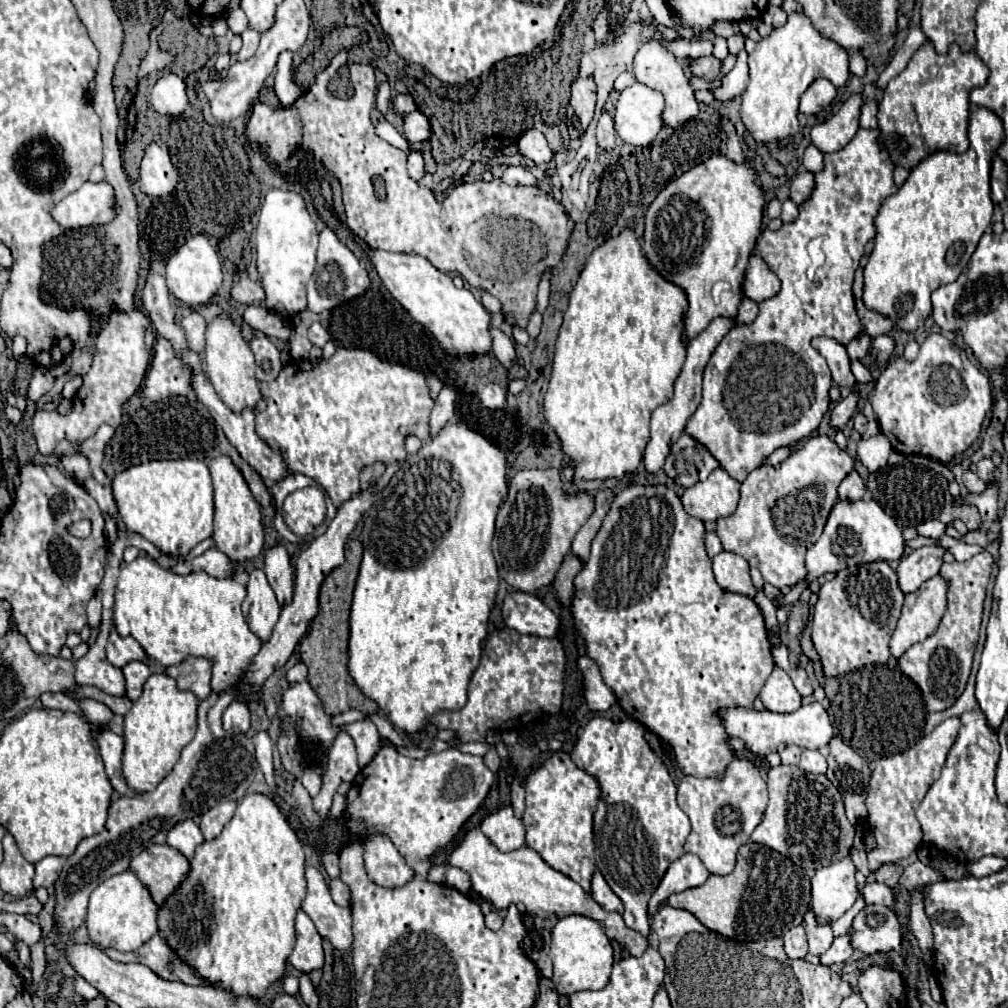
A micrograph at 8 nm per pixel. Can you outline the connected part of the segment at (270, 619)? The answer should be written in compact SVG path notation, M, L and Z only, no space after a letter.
M262 570L250 572L250 580L248 580L246 588L248 588L248 596L242 604L242 612L246 616L250 630L262 642L266 642L266 640L270 640L270 632L274 630L274 624L278 620L280 604Z

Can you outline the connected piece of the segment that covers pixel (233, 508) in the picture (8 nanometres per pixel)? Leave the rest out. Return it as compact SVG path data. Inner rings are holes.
M216 456L210 462L210 474L214 480L214 542L220 552L226 552L232 560L244 562L248 558L256 558L262 552L264 544L264 528L260 516L260 504L254 500L240 468L228 456Z

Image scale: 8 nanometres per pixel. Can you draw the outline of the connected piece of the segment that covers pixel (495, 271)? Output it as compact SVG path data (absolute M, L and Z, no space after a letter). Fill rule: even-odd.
M346 52L336 54L336 56L332 58L330 66L328 66L324 72L320 72L320 74L316 76L316 84L308 90L308 94L304 94L302 98L298 98L290 108L276 108L276 110L274 110L274 108L270 108L270 106L266 106L266 104L260 104L260 102L254 104L252 116L250 116L248 126L246 126L246 136L248 136L250 144L256 146L256 148L260 148L260 150L268 156L268 162L278 162L278 164L286 162L294 148L298 148L298 146L310 148L310 152L312 152L316 158L320 158L320 160L324 162L324 166L340 180L342 192L344 192L346 224L354 234L358 234L360 238L364 238L370 248L374 248L374 250L376 250L376 248L378 248L378 250L388 250L388 252L410 252L410 254L418 254L418 256L424 256L426 260L430 260L430 262L434 264L434 268L438 268L440 272L460 272L460 276L462 276L470 286L480 288L480 290L486 290L486 292L490 292L492 296L496 296L496 298L502 302L502 314L504 314L504 318L506 318L508 324L518 326L518 328L526 328L530 316L532 316L534 310L536 310L536 290L538 290L538 284L540 284L540 280L542 280L544 270L552 270L552 268L562 260L562 256L564 256L564 252L566 252L566 248L568 248L568 244L570 244L570 236L572 236L572 232L574 232L574 220L570 218L570 214L566 212L566 208L564 208L552 194L540 192L536 186L508 186L502 178L494 178L492 182L476 180L476 182L460 184L458 188L454 188L454 192L452 192L444 202L436 202L430 188L420 186L418 182L414 182L414 180L408 176L408 170L406 170L406 152L402 152L402 150L390 146L388 142L380 140L380 138L374 134L374 126L372 126L372 120L370 120L370 112L372 112L372 108L374 108L376 82L372 80L372 86L358 86L358 90L354 90L354 96L352 96L352 98L336 98L336 96L330 92L330 88L328 88L328 86L330 86L330 80L336 76L336 72L338 72L342 66L346 66ZM374 176L382 176L382 178L384 178L384 184L386 184L386 196L384 196L384 198L378 198L376 192L374 192L374 186L372 186L372 178L374 178Z

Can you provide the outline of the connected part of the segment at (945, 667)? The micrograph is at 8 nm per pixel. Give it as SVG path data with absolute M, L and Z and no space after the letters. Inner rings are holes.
M984 550L984 552L976 554L974 558L970 558L968 562L942 564L940 574L948 576L948 582L950 582L946 614L942 616L942 622L932 636L928 636L924 642L910 646L910 650L906 650L898 660L900 670L908 678L912 678L918 684L918 688L922 690L928 712L938 712L938 710L950 708L966 688L966 680L970 674L976 640L978 640L978 632L980 632L982 604L986 598L986 586L988 586L988 578L992 572L992 562L994 560L992 560L990 552ZM932 660L934 660L934 668L932 668Z

